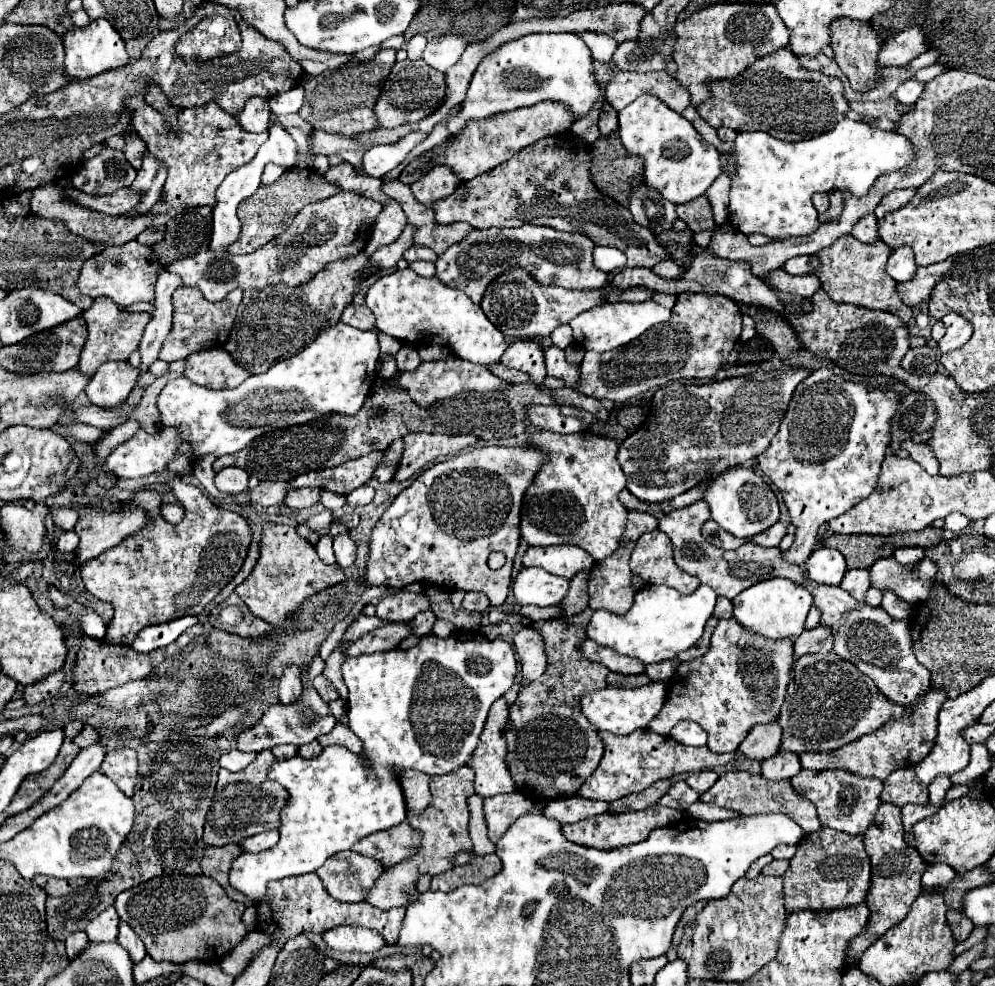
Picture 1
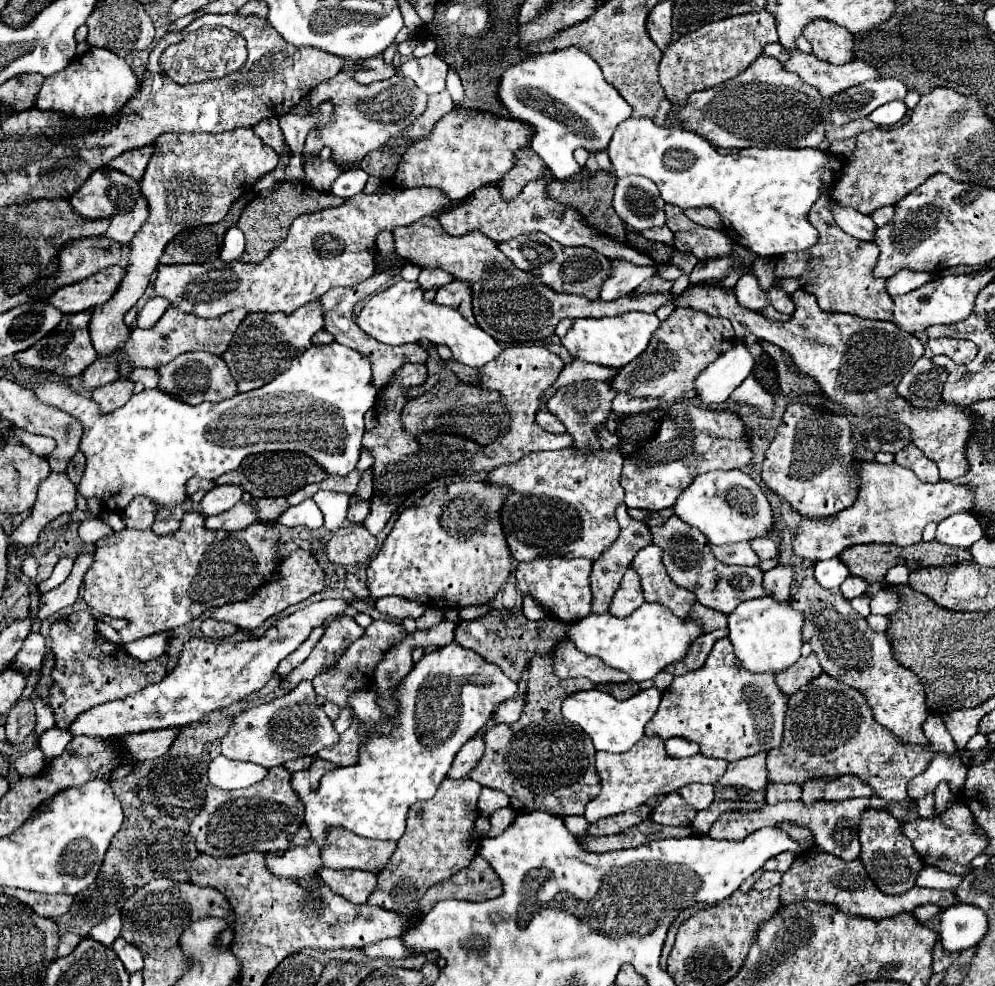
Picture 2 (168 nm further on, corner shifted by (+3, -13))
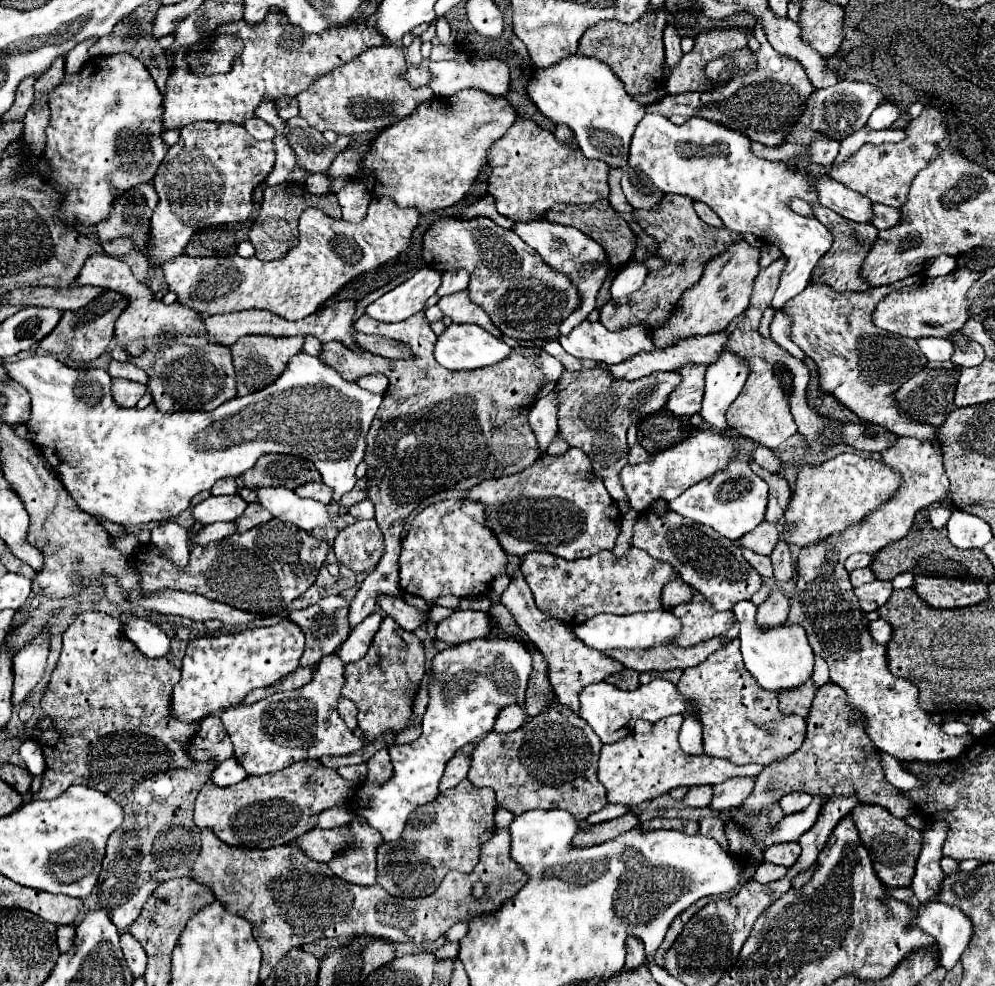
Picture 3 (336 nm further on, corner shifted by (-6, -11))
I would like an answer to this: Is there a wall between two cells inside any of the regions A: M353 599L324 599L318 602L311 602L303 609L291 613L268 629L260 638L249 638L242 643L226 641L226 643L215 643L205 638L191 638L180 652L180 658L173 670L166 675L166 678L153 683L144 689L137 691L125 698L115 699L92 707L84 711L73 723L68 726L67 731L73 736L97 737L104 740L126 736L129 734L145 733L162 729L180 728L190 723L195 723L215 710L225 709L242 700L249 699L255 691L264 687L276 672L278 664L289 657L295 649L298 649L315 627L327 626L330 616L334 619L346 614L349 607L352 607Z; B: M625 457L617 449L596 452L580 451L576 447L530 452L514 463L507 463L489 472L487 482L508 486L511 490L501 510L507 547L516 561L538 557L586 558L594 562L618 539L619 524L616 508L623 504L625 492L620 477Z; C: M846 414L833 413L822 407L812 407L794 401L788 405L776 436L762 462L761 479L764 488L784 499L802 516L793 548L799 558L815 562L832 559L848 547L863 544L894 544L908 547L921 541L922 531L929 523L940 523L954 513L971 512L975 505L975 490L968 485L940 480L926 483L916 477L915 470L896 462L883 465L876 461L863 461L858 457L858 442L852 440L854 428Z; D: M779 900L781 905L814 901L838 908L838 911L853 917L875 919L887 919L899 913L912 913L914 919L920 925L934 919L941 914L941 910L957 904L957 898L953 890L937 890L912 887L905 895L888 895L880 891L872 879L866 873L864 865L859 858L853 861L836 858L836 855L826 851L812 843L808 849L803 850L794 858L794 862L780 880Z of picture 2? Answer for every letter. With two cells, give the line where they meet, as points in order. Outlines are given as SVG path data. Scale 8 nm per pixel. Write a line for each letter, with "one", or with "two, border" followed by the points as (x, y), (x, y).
A: one
B: one
C: two, border (863, 461), (858, 468), (860, 482), (857, 498), (850, 506), (831, 516), (802, 518)
D: two, border (941, 909), (937, 905), (929, 903), (918, 906), (912, 913)

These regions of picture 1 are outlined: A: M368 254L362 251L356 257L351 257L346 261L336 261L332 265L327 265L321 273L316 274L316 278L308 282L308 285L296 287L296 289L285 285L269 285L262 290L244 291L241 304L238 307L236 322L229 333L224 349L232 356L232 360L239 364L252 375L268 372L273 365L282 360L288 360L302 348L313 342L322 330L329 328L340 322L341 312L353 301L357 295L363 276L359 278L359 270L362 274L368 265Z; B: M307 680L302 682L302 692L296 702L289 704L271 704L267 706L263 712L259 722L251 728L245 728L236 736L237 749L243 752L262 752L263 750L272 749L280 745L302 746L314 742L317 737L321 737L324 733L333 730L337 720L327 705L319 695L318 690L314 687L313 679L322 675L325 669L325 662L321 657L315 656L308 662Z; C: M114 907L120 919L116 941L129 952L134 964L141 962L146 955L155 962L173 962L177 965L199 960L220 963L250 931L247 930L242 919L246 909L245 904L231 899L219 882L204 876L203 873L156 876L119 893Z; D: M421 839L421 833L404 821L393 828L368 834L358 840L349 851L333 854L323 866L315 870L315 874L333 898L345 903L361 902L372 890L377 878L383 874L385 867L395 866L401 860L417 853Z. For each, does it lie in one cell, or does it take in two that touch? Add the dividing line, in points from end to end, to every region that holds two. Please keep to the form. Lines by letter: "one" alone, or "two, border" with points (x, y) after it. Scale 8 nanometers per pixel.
A: one
B: one
C: two, border (120, 921), (124, 921), (142, 941), (146, 954)
D: two, border (351, 850), (376, 859), (384, 867)

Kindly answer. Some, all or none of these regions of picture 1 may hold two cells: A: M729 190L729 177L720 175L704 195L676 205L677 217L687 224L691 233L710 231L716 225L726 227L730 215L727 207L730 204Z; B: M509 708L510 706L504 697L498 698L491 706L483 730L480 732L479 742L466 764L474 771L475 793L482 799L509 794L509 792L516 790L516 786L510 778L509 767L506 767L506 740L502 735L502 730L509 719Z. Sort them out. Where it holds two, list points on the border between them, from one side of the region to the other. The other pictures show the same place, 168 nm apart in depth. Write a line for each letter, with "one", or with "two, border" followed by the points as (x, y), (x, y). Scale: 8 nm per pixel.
A: two, border (704, 194), (711, 209), (716, 224)
B: one

